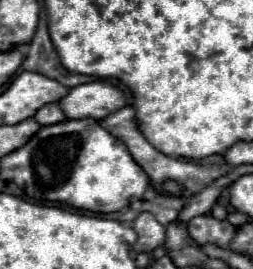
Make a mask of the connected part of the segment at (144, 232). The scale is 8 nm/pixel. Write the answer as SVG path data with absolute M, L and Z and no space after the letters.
M141 212L133 222L133 228L139 236L133 246L135 252L151 252L165 242L165 228L149 212Z

